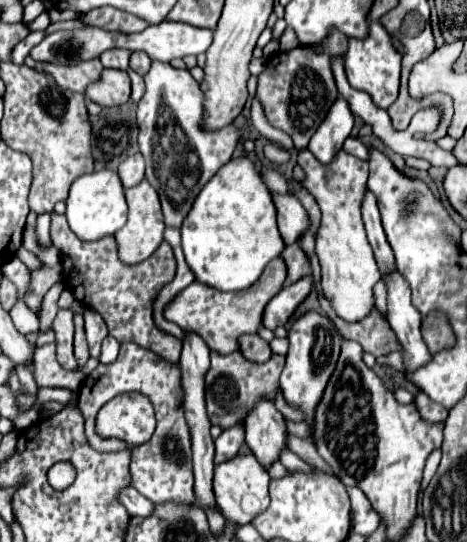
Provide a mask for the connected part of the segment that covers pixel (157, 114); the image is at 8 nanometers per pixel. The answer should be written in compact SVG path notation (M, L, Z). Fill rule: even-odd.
M154 61L150 71L144 75L146 81L146 93L138 103L138 147L140 153L144 155L146 161L146 179L148 183L156 189L160 203L162 203L162 213L164 213L164 223L166 227L180 227L182 221L186 219L188 211L192 209L194 199L210 181L210 177L216 173L218 167L222 167L226 161L230 161L238 141L240 141L240 129L230 123L222 129L204 129L204 93L200 85L194 81L188 69L174 69L170 63L160 63Z

